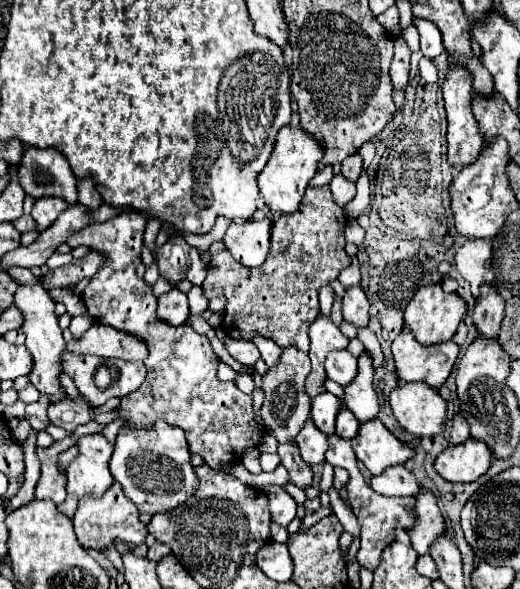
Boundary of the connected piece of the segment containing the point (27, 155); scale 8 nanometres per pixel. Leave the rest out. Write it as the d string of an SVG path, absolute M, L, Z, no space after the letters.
M26 147L18 167L18 179L24 193L32 199L60 197L68 205L78 203L76 177L62 153L54 149Z

